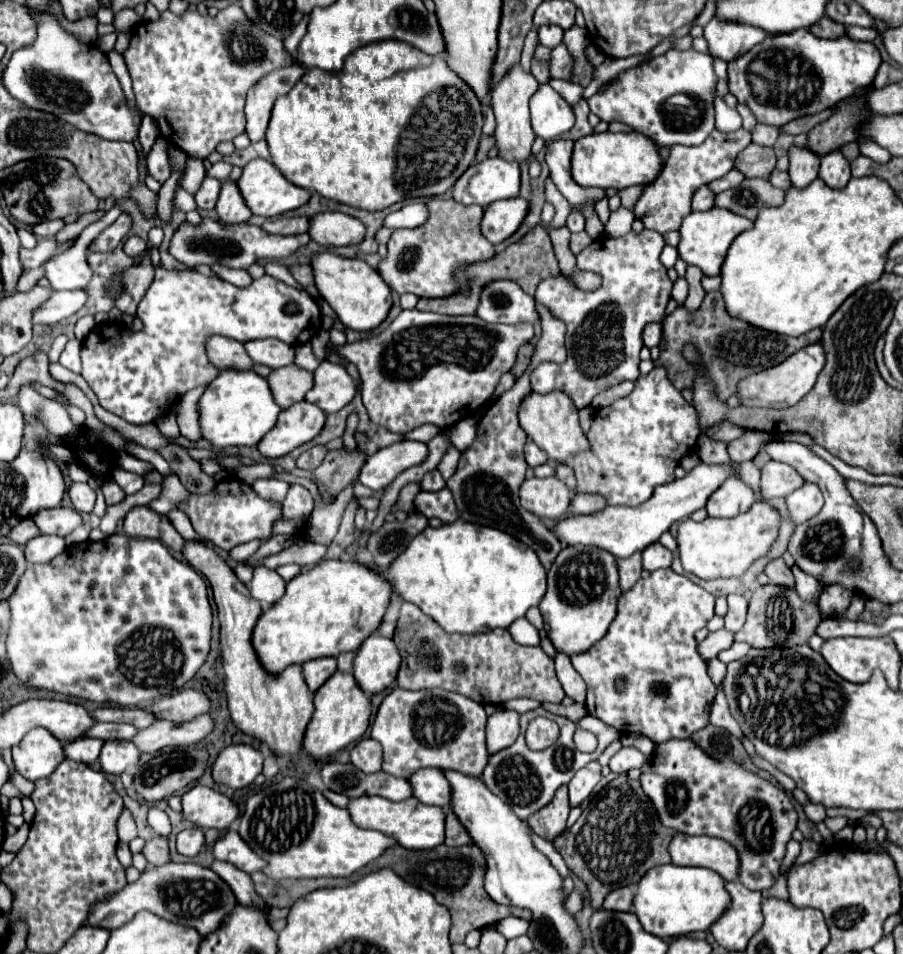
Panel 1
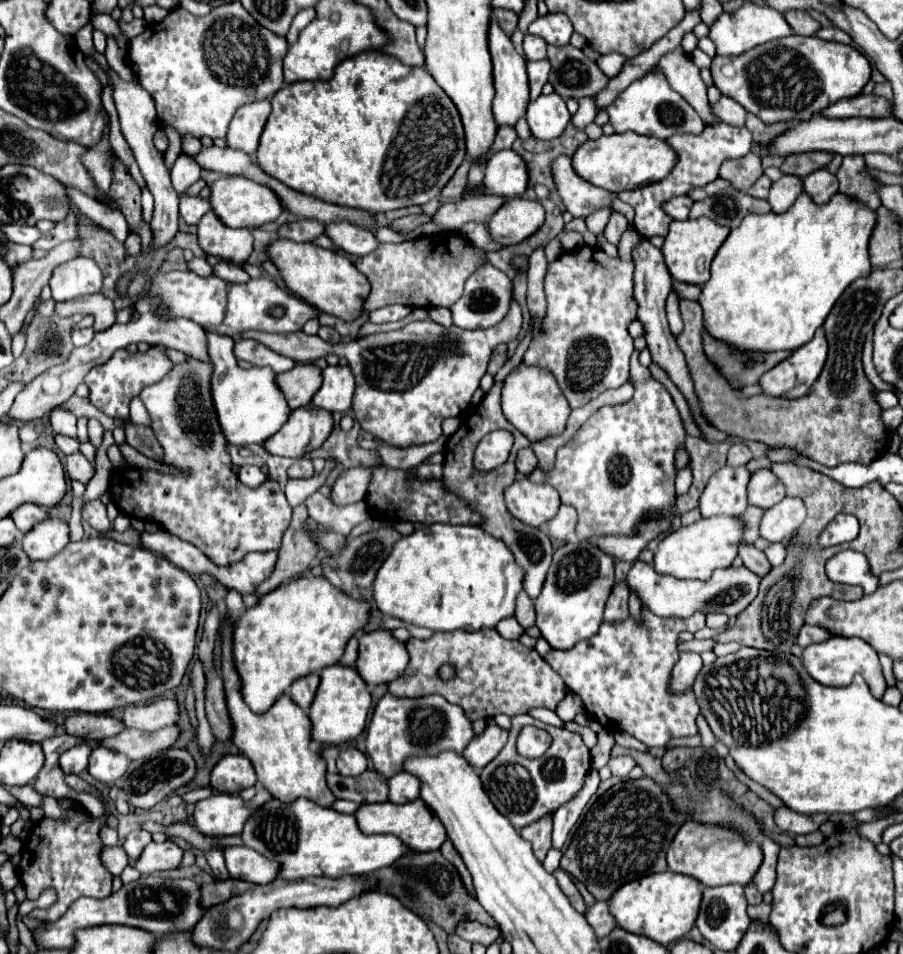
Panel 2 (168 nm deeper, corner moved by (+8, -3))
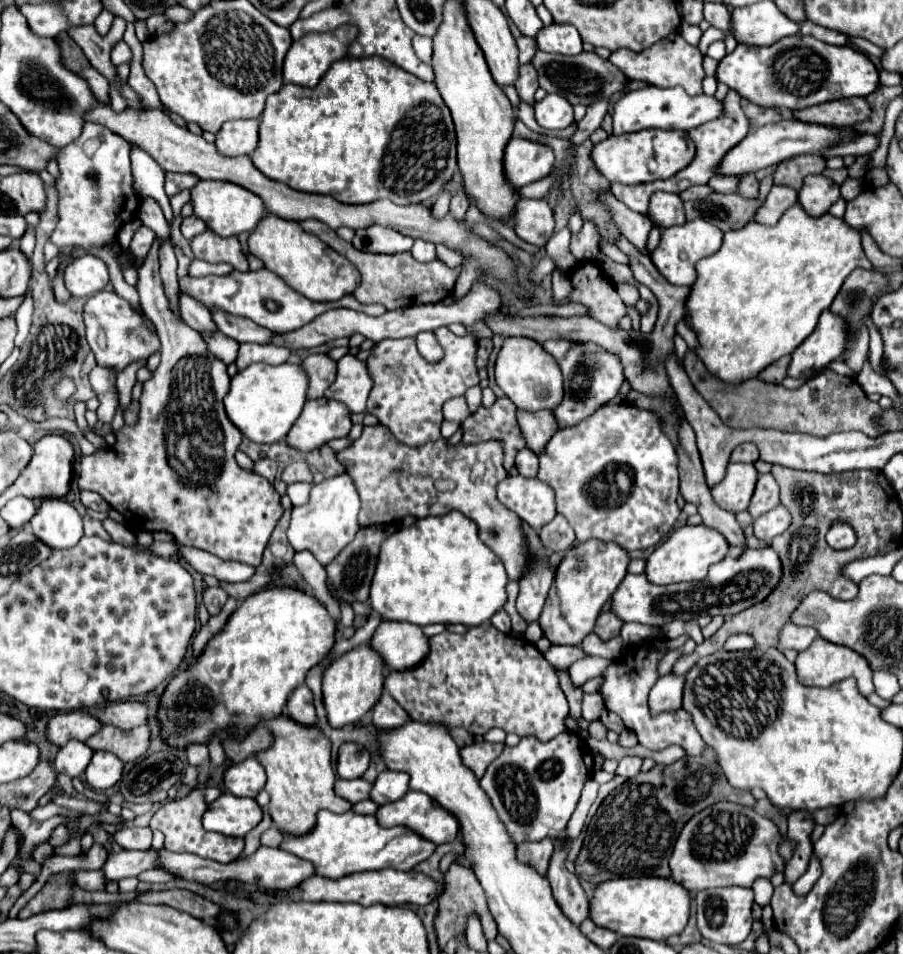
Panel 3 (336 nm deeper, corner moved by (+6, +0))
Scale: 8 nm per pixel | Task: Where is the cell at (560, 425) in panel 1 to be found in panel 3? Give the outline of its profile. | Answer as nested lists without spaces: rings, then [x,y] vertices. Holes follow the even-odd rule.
[[[508,338],[504,342],[496,360],[496,384],[514,402],[514,406],[524,412],[552,412],[554,408],[558,408],[558,402],[562,402],[564,396],[562,374],[556,360],[530,338]]]

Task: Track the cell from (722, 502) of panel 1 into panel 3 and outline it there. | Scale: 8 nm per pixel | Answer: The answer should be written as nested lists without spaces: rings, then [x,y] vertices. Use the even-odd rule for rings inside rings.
[[[728,464],[726,476],[712,488],[714,502],[732,514],[748,508],[758,472],[754,464]]]

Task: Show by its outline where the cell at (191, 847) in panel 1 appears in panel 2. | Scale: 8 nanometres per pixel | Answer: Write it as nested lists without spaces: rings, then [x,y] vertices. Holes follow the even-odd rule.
[[[164,841],[164,843],[150,843],[142,855],[130,863],[130,867],[134,867],[136,871],[140,871],[142,875],[152,875],[154,871],[168,871],[168,869],[176,869],[182,861],[182,849],[172,841]]]

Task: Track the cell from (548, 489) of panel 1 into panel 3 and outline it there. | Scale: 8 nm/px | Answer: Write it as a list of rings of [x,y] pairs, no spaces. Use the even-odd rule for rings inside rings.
[[[508,474],[506,480],[498,484],[498,500],[512,512],[516,512],[524,522],[528,522],[536,532],[556,516],[554,490],[538,478],[524,478],[522,474]]]

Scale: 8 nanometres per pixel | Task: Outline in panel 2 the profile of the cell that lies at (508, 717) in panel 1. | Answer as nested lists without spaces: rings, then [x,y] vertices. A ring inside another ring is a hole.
[[[488,723],[484,733],[480,737],[474,737],[472,743],[468,743],[468,747],[462,751],[462,757],[474,769],[484,769],[484,765],[488,765],[502,751],[506,739],[508,739],[508,731],[500,729],[494,723]]]

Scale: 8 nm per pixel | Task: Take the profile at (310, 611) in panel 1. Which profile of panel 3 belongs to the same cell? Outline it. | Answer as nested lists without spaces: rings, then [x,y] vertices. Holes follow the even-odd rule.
[[[272,586],[272,588],[260,590],[260,592],[252,594],[252,596],[248,596],[248,598],[234,610],[234,614],[228,618],[226,626],[208,642],[208,646],[204,648],[202,656],[200,656],[186,672],[178,672],[178,674],[170,680],[170,684],[166,686],[166,690],[164,690],[162,698],[160,698],[160,714],[158,714],[160,724],[162,724],[162,736],[168,740],[170,746],[174,746],[174,748],[184,748],[184,746],[190,744],[190,742],[208,742],[208,736],[210,736],[212,732],[216,732],[220,740],[222,740],[224,734],[228,734],[228,732],[244,734],[248,728],[260,724],[260,720],[282,714],[288,696],[294,692],[294,688],[298,688],[300,684],[304,684],[306,672],[308,672],[314,664],[322,662],[324,656],[328,656],[328,652],[332,650],[332,646],[334,646],[334,642],[336,642],[336,632],[338,632],[338,630],[336,630],[336,620],[330,618],[326,606],[324,606],[314,594],[310,594],[310,592],[304,590],[304,588],[298,588],[298,586]],[[230,716],[236,716],[236,722],[230,722]],[[236,726],[238,726],[238,730],[236,730]]]

